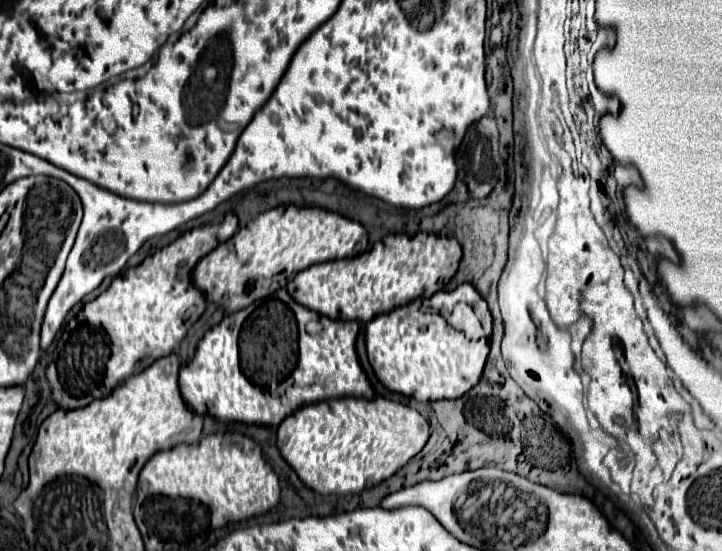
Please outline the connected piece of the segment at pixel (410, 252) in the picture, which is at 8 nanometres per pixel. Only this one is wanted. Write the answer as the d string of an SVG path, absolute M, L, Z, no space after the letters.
M392 233L356 259L318 263L300 271L288 283L288 291L298 303L330 319L356 319L368 323L376 315L388 313L412 299L432 297L442 291L458 271L460 259L462 247L456 239L434 233L416 233L412 237Z

